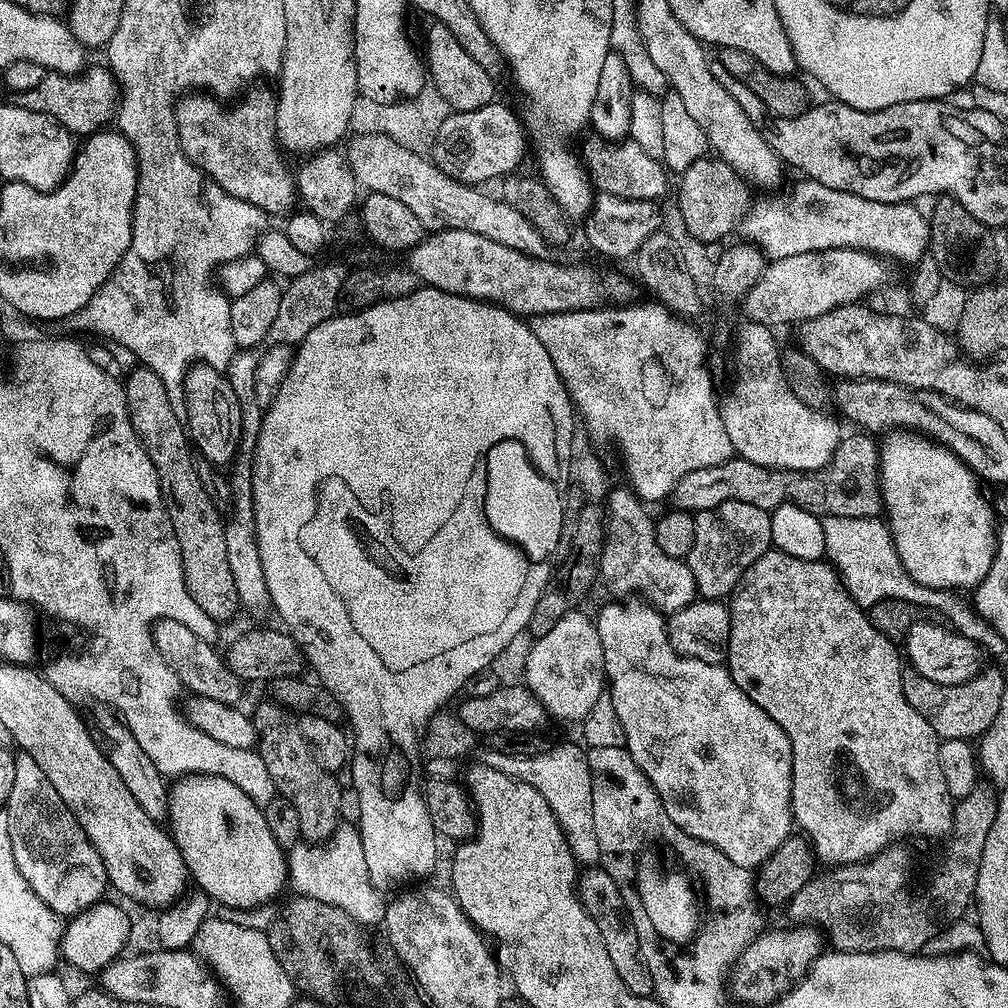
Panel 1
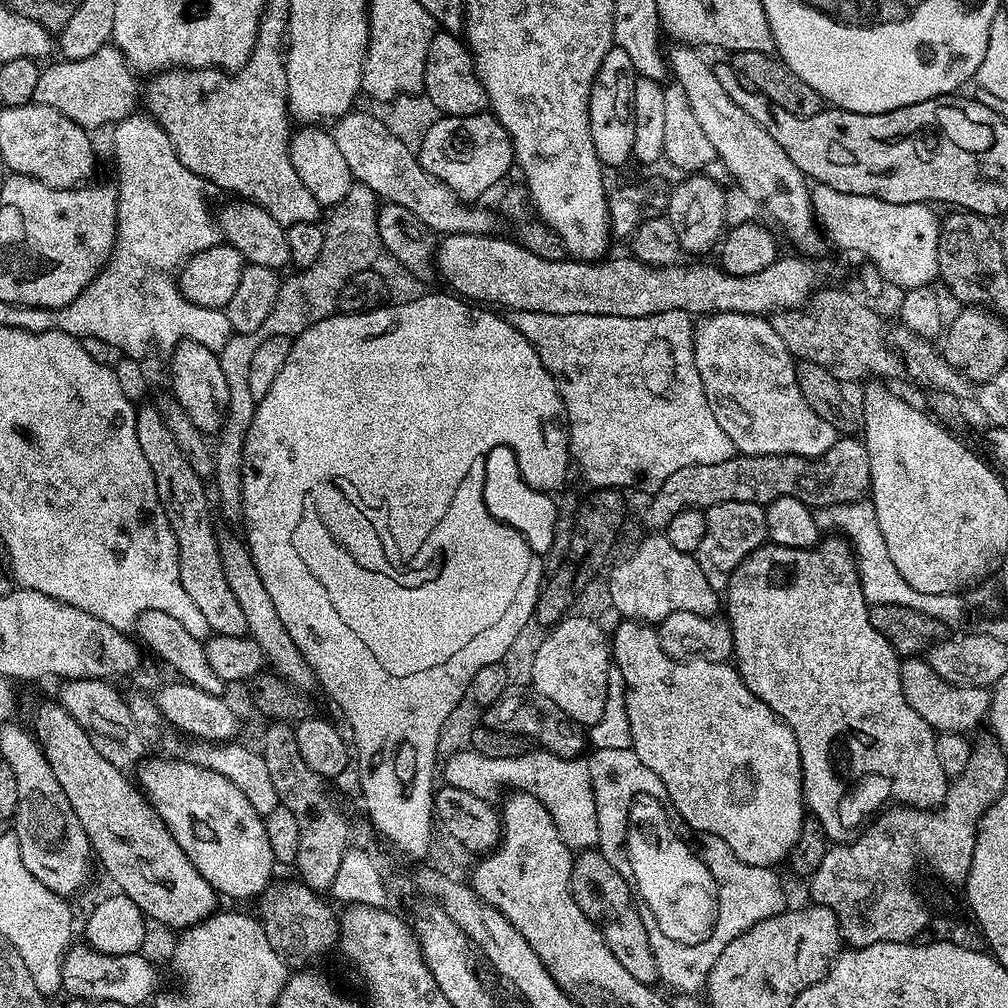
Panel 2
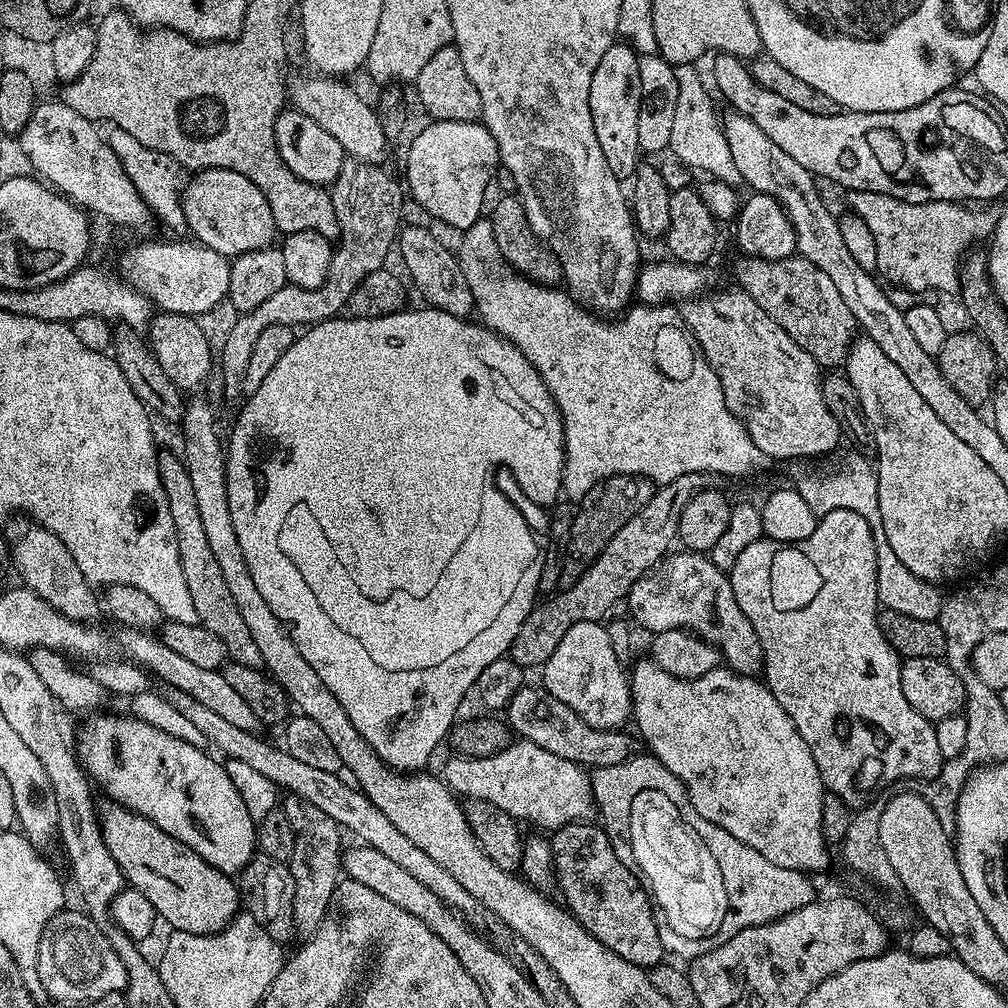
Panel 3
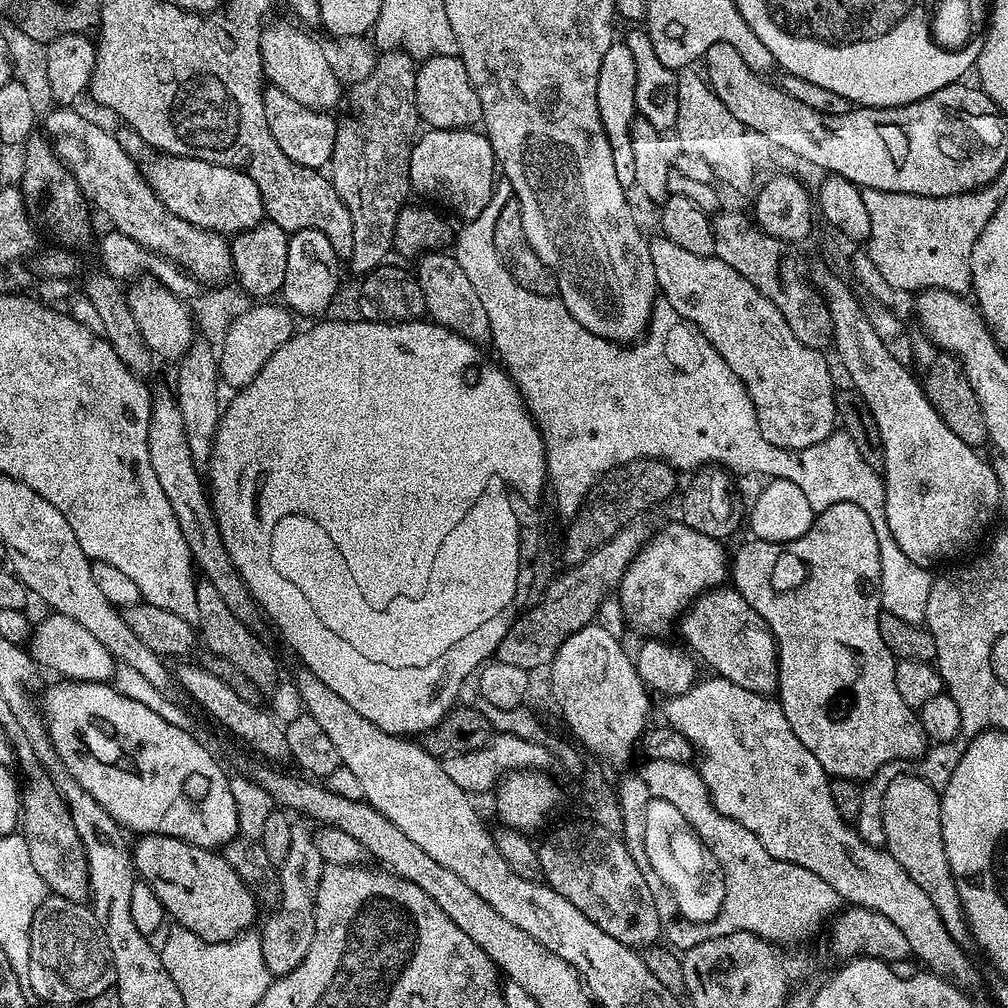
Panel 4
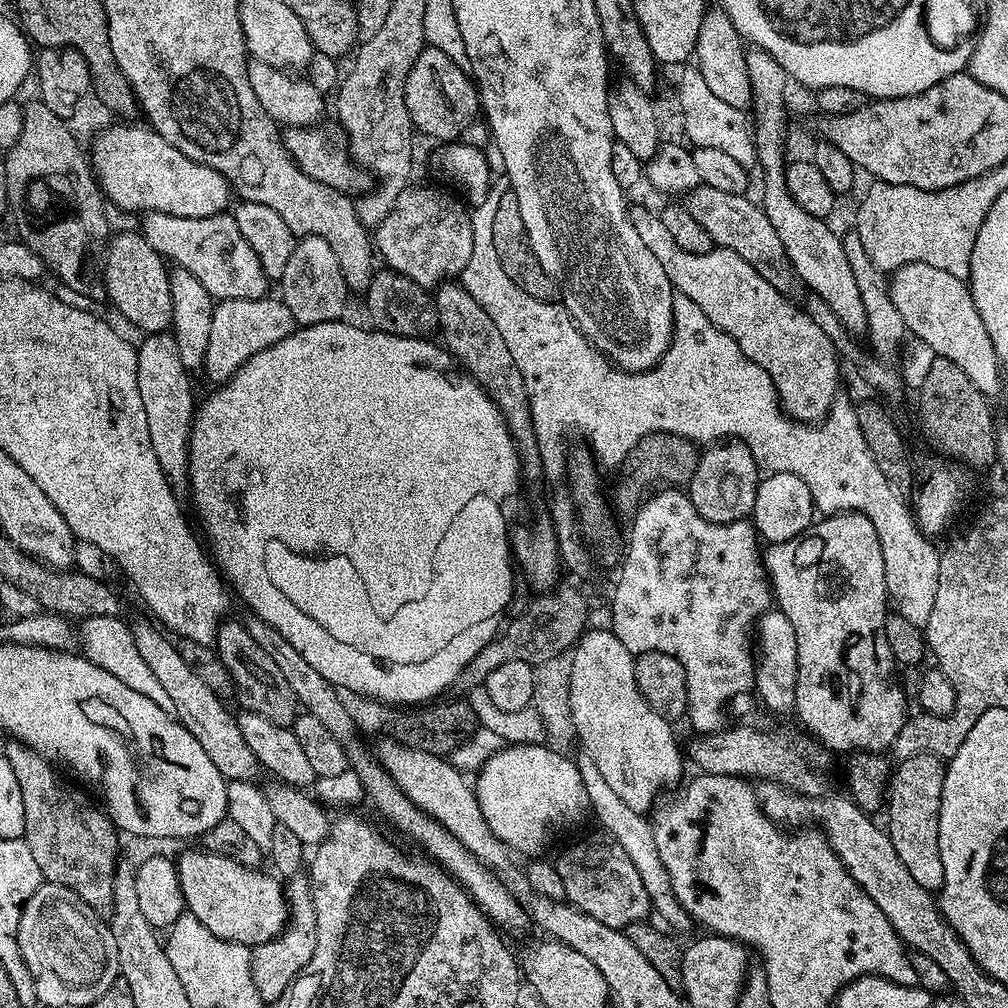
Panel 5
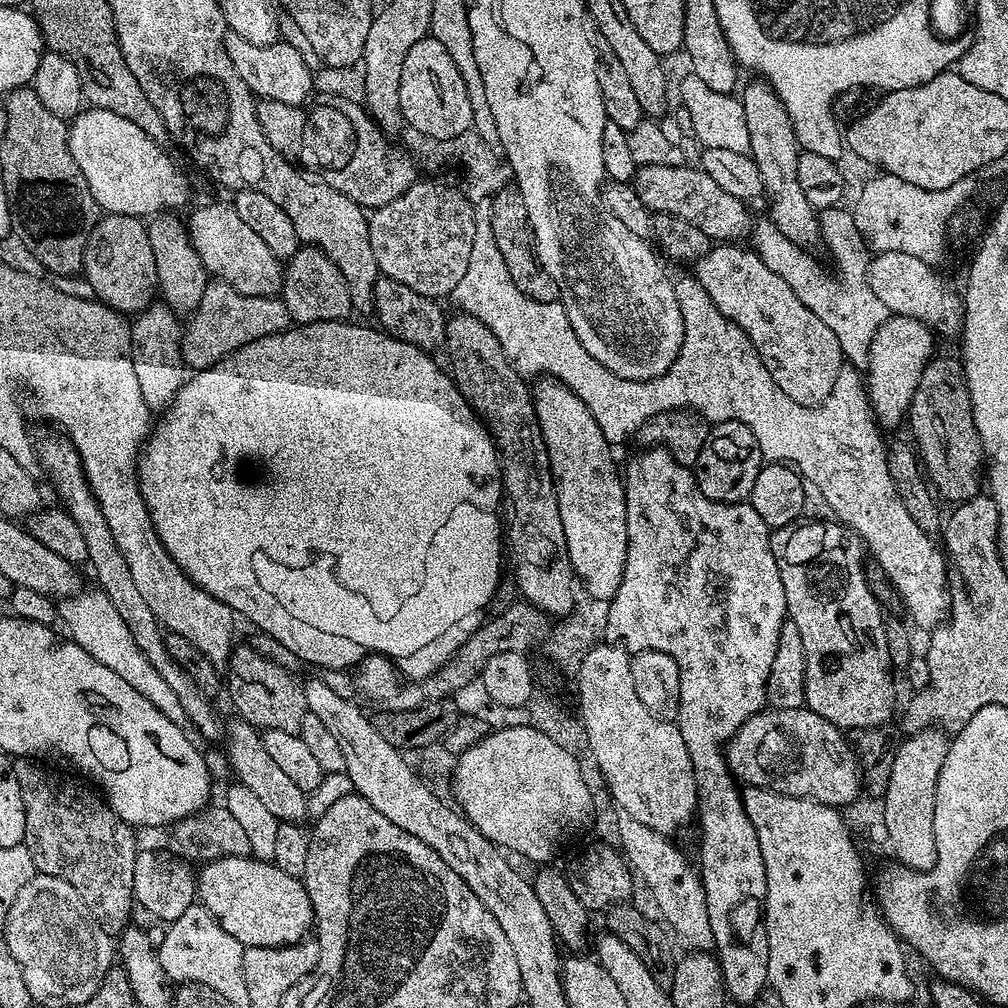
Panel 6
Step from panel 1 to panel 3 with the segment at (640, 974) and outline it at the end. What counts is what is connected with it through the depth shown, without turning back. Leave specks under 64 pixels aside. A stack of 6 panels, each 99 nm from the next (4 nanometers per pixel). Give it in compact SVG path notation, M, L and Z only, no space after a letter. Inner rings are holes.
M580 821L557 829L550 838L556 884L566 898L567 909L592 937L598 938L607 948L632 965L648 970L663 961L665 948L661 943L658 916L649 891L643 881L622 866L616 857L615 847L601 825Z

